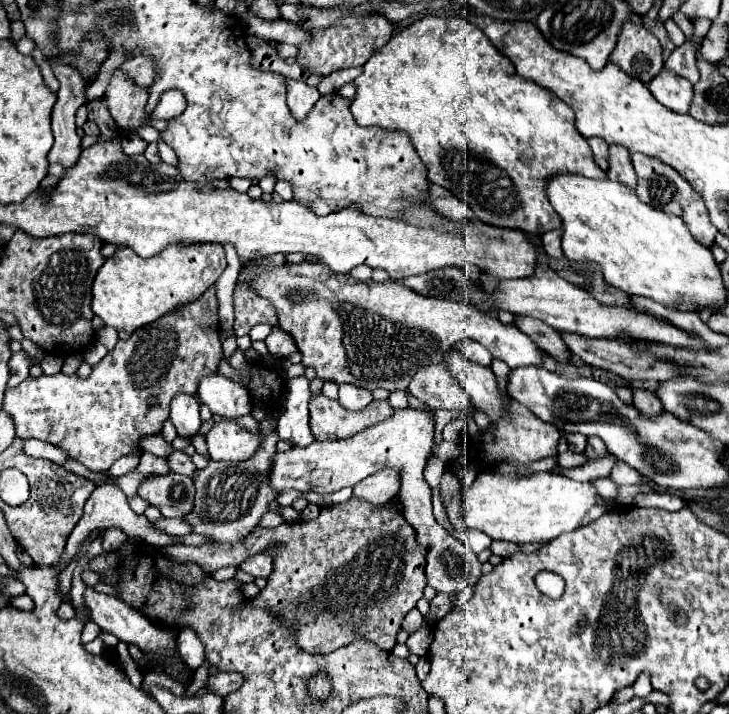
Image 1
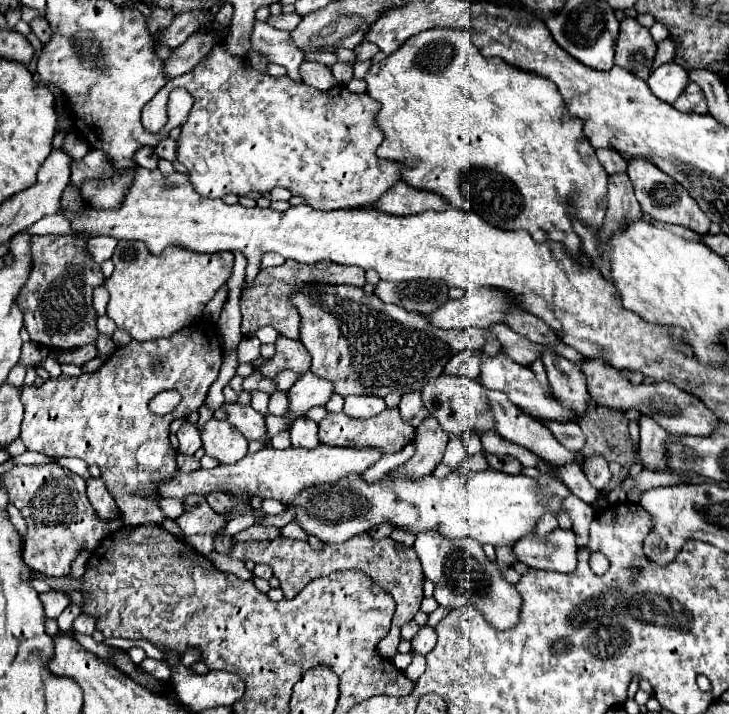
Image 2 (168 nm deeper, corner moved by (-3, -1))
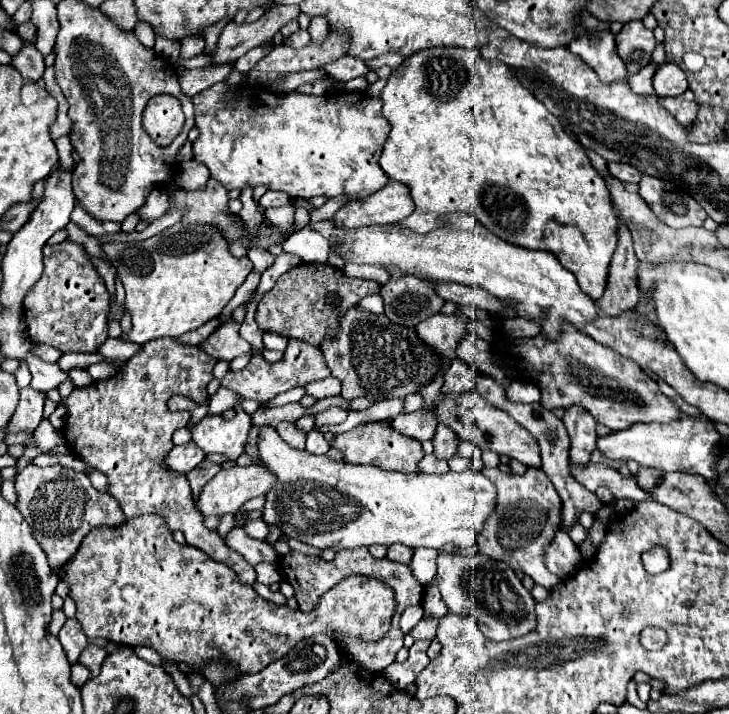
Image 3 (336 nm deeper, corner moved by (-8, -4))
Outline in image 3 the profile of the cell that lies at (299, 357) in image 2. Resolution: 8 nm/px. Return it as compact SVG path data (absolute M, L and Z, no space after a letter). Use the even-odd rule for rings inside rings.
M290 339L282 361L268 363L262 355L252 355L250 363L242 371L228 371L228 375L220 383L222 383L222 387L232 389L234 393L242 395L244 399L254 399L260 405L266 405L268 401L272 401L276 395L280 395L284 391L290 391L294 387L302 387L302 385L308 385L312 381L320 381L326 377L330 377L330 371L326 367L322 351L318 347L312 347L310 343Z

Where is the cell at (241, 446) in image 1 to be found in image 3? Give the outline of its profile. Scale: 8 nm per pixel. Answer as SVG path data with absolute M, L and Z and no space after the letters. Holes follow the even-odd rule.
M240 407L232 419L208 413L200 423L192 427L192 441L204 453L222 453L230 461L236 461L244 453L244 443L252 427L250 415Z

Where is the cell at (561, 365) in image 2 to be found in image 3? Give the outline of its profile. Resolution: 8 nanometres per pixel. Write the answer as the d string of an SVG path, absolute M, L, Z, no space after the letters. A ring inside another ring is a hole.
M572 407L564 415L564 425L570 435L570 463L584 467L596 449L596 419L584 409Z

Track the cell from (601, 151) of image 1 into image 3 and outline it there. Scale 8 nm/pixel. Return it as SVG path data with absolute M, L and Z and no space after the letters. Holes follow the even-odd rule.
M608 163L608 171L610 175L614 175L616 179L624 181L624 183L640 183L642 173L636 167L624 165L624 163Z

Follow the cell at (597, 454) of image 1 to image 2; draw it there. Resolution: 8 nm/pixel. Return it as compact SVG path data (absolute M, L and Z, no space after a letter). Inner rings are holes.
M591 456L585 459L584 474L592 486L601 491L611 480L611 472L606 459L601 456ZM599 482L605 482L603 486L599 486Z

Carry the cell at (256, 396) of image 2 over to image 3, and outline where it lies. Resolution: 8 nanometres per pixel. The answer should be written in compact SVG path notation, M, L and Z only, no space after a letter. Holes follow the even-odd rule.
M280 423L280 425L276 427L276 431L278 431L280 437L282 437L288 445L292 445L294 449L304 449L306 433L300 431L300 429L296 429L294 423Z

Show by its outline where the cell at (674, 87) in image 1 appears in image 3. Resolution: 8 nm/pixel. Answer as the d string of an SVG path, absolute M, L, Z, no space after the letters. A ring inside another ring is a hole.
M662 63L654 73L654 91L658 97L676 97L688 89L686 75L674 63Z

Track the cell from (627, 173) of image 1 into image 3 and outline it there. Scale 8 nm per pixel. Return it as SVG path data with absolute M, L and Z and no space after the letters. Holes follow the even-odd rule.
M620 223L618 227L618 247L612 257L608 287L604 297L596 301L596 305L610 317L618 317L636 307L640 299L638 287L638 259L634 255L630 231Z

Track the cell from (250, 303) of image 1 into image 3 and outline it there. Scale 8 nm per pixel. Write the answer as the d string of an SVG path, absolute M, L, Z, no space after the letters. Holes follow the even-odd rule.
M302 263L286 271L274 289L262 295L256 309L256 323L262 331L284 333L288 339L300 339L320 347L322 341L334 339L340 317L372 293L380 293L380 285L376 281L346 277L344 271L330 267L328 263Z

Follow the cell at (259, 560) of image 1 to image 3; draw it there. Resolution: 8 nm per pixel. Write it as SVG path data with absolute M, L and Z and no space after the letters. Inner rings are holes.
M260 563L256 565L256 581L258 583L264 583L264 585L272 585L272 583L280 583L284 579L282 571L278 565L270 565L270 563Z

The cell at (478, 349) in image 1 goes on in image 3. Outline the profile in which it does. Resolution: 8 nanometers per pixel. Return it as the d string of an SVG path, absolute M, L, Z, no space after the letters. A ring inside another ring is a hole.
M454 359L444 375L442 393L460 395L460 393L472 391L474 383L476 383L476 375L472 373L472 367L468 367L468 363L464 363L460 359Z

